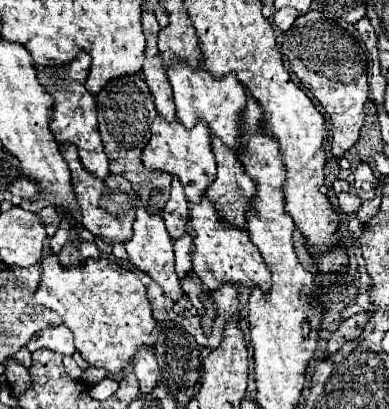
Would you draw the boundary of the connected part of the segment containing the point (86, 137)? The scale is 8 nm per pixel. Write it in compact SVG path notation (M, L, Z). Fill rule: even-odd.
M81 52L71 64L63 66L63 68L51 68L51 66L37 68L37 76L39 76L39 84L55 100L53 116L51 116L51 132L53 132L55 140L59 142L59 146L67 146L67 144L77 146L83 168L103 180L109 176L109 164L107 164L107 156L103 152L103 144L101 144L99 130L97 130L95 96L89 94L83 86L83 82L87 80L87 74L89 74L89 64L91 64L91 56L87 52Z

